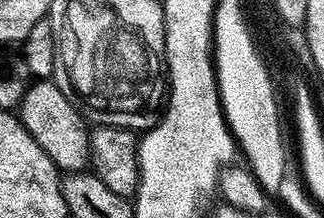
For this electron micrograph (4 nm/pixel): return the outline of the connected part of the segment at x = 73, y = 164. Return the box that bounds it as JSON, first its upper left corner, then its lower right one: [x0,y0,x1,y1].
[16,80,90,172]

